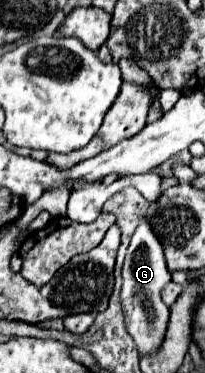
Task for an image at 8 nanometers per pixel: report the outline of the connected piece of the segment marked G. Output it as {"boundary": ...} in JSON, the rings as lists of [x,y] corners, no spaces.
{"boundary":[[[143,220],[137,226],[135,234],[131,236],[131,244],[127,248],[127,256],[125,256],[125,264],[123,264],[123,290],[121,290],[121,306],[123,306],[123,314],[125,314],[125,326],[139,348],[139,356],[155,354],[163,342],[163,334],[165,334],[167,322],[169,322],[169,308],[161,300],[161,288],[167,282],[171,282],[171,274],[165,264],[163,246],[161,246],[159,238],[155,236],[153,228],[149,226],[149,222]]]}

